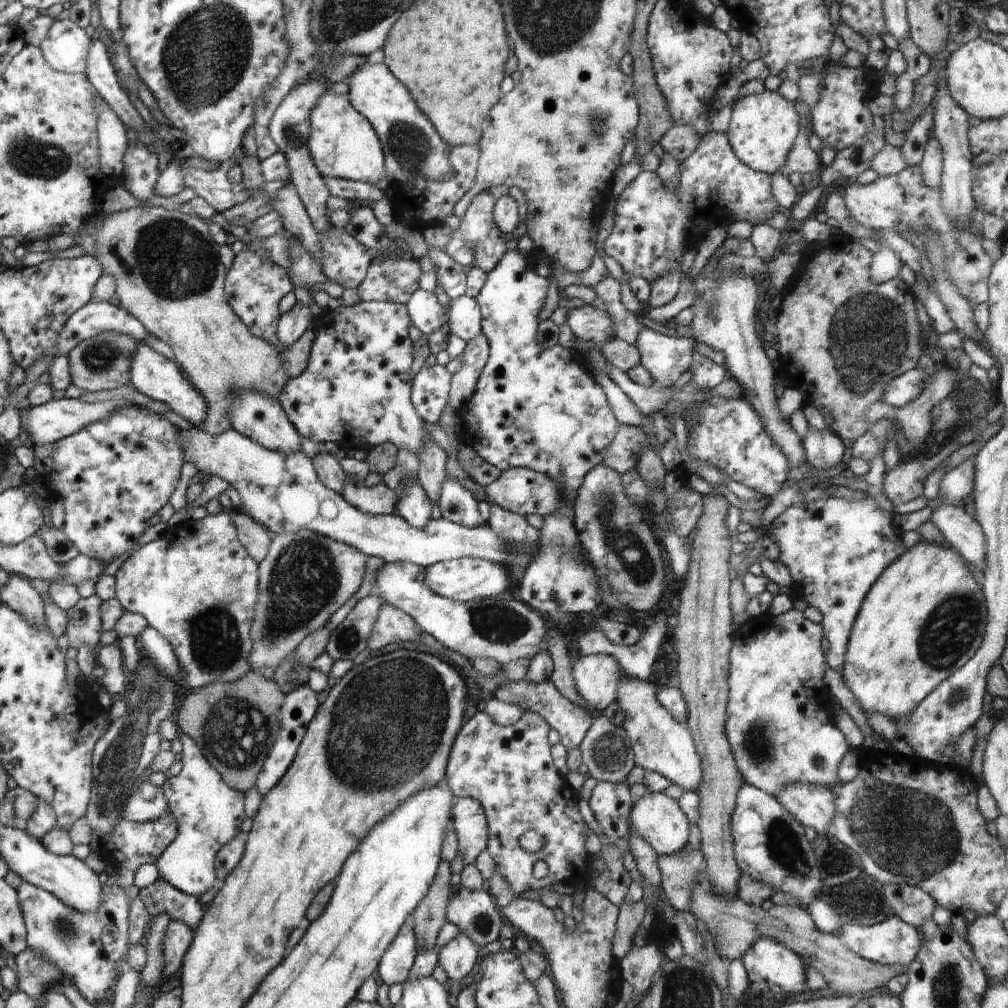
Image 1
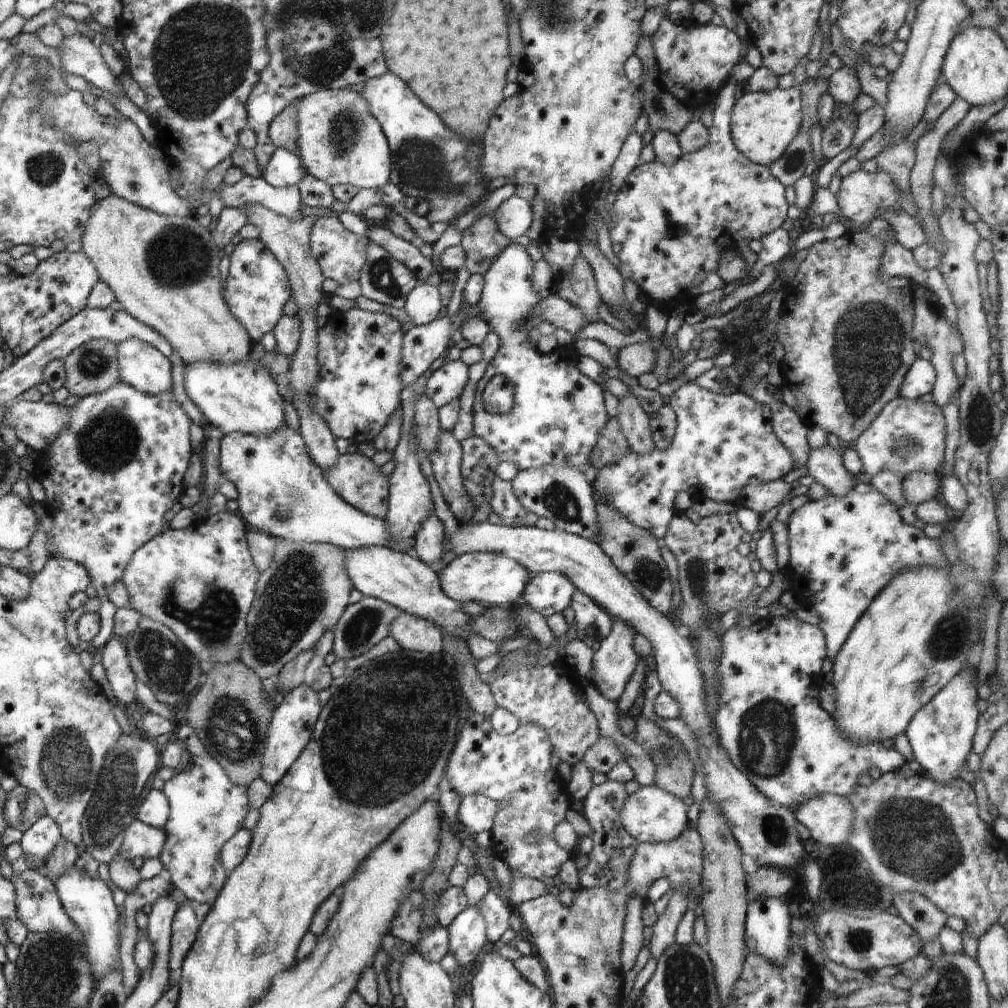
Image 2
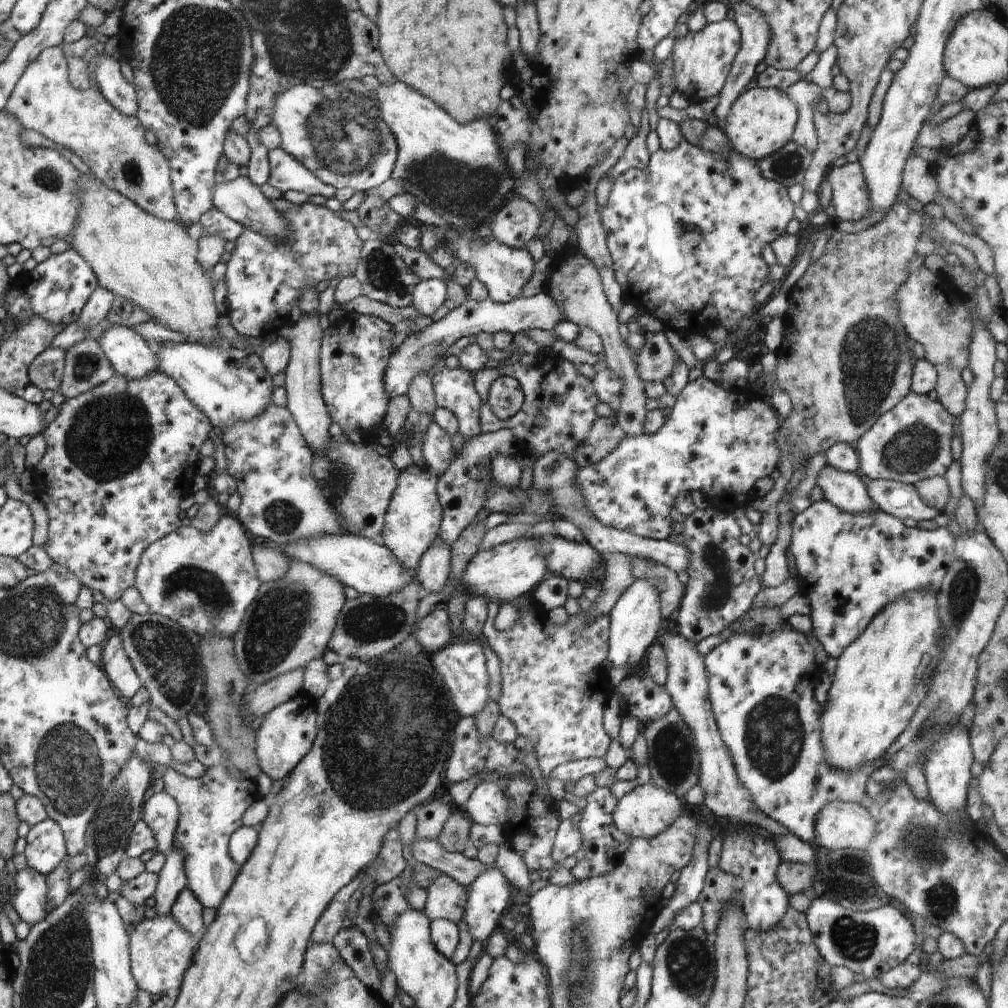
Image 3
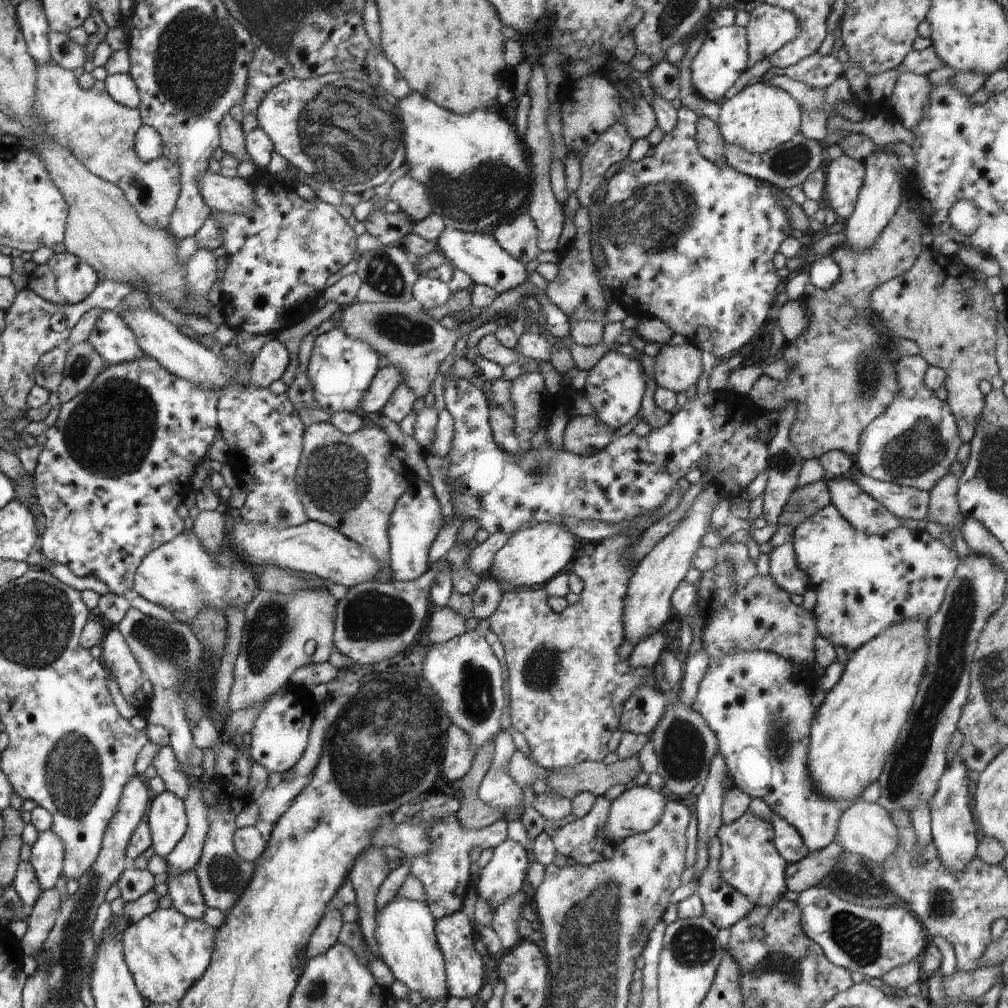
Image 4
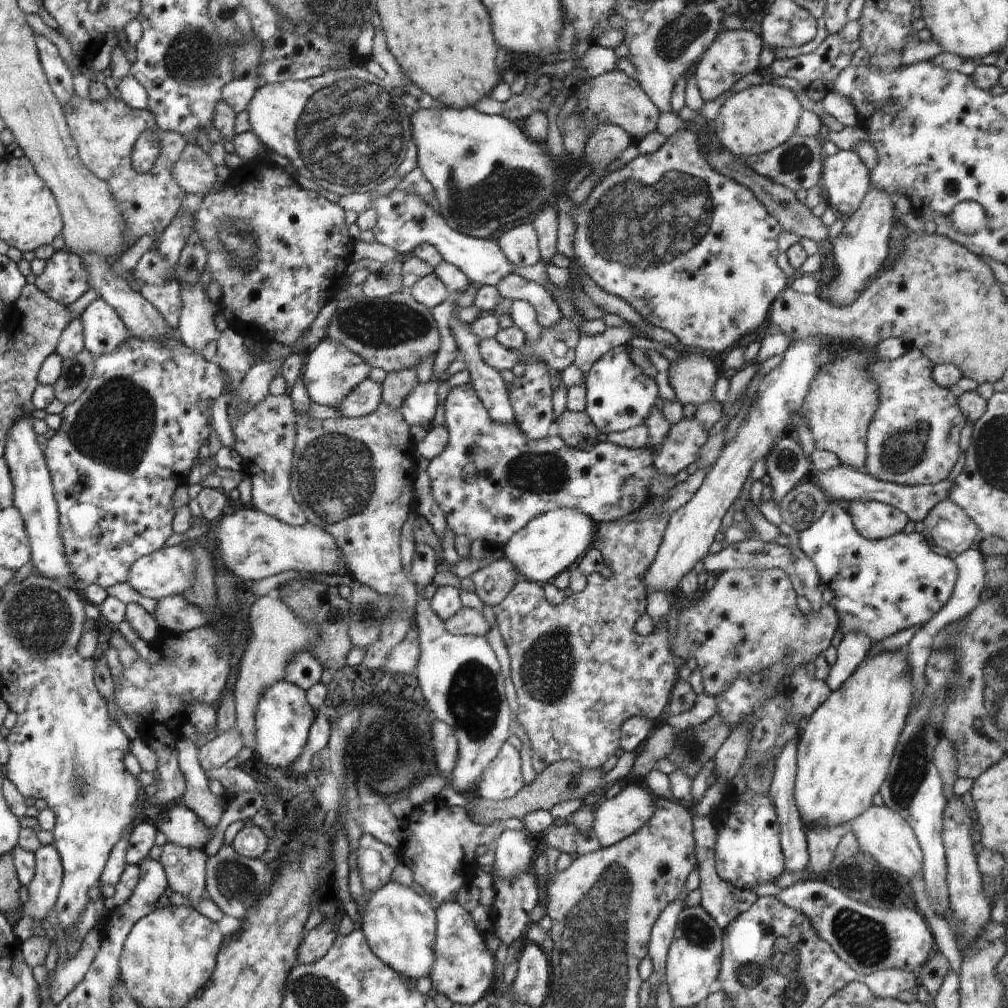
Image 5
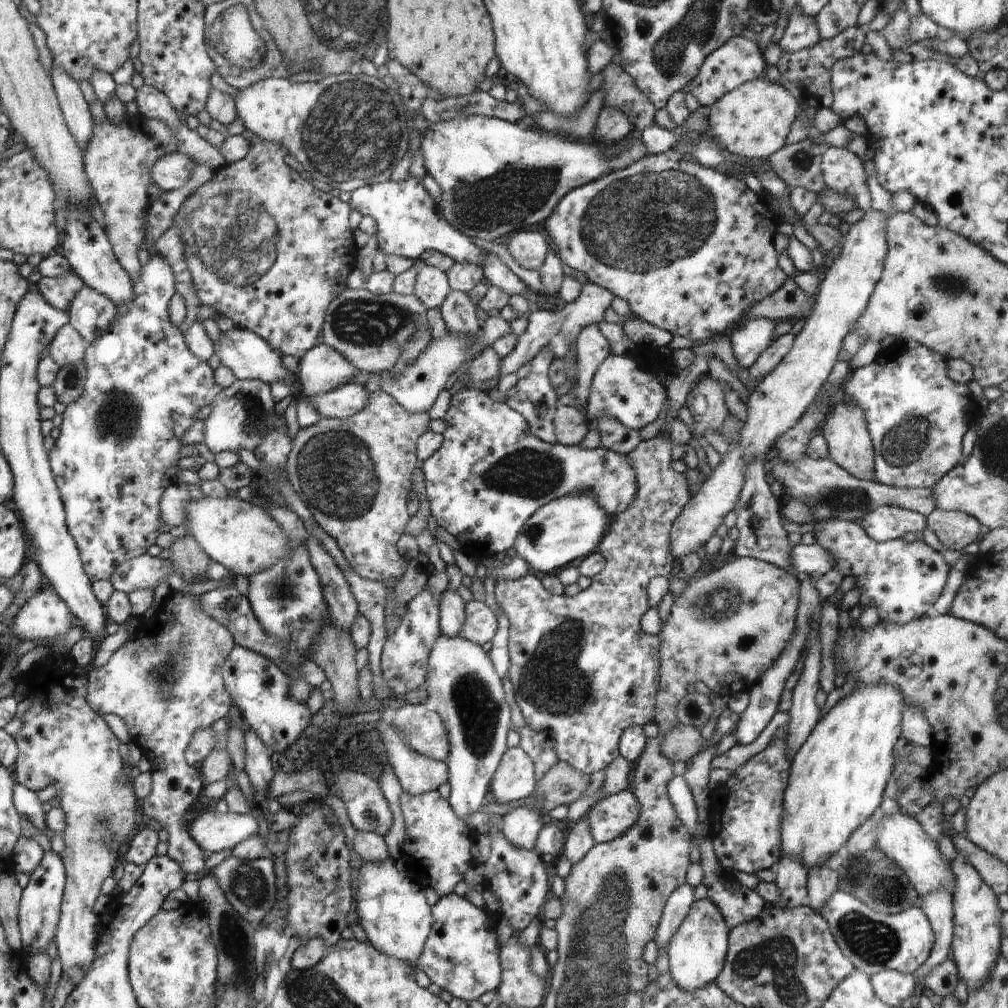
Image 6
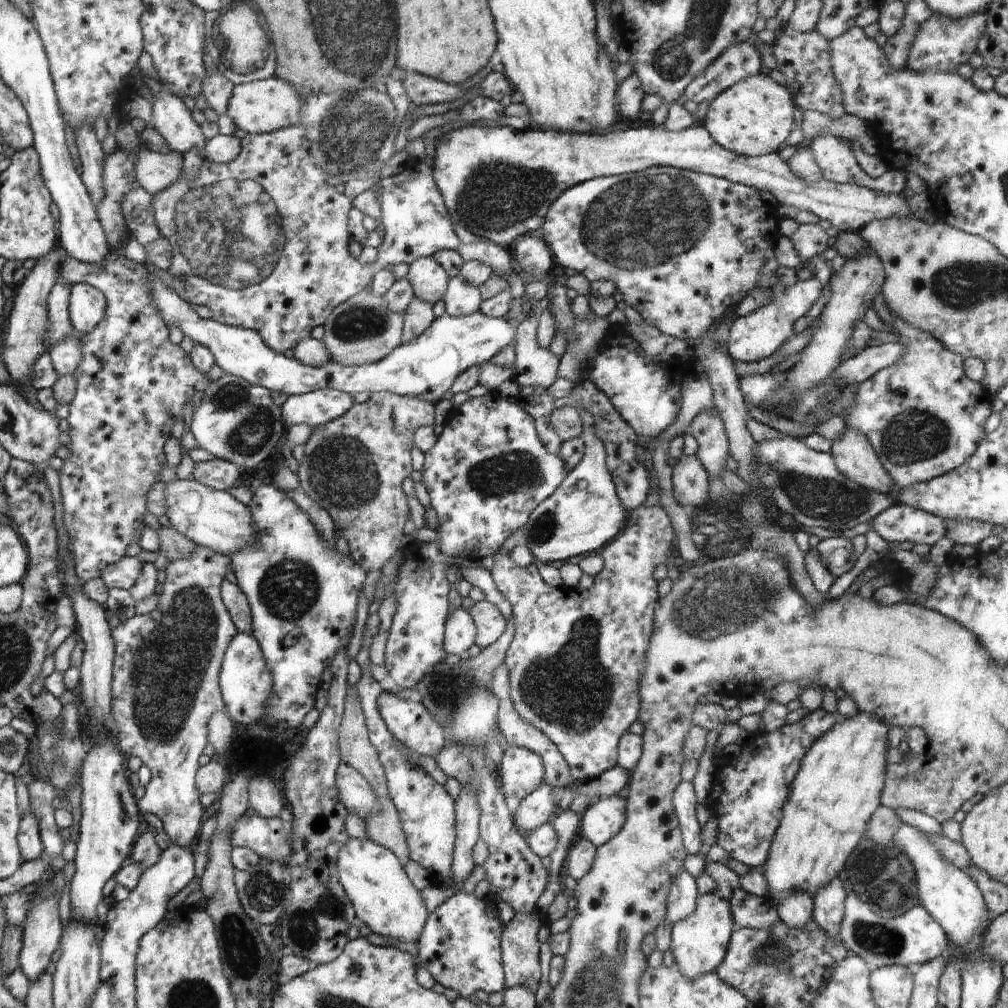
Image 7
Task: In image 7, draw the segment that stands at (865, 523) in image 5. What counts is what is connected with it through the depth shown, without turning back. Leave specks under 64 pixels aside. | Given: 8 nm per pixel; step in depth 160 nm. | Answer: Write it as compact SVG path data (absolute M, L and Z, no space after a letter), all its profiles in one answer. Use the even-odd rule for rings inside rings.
M894 503L870 522L886 542L914 542L932 546L945 536L943 518L915 509L904 503Z

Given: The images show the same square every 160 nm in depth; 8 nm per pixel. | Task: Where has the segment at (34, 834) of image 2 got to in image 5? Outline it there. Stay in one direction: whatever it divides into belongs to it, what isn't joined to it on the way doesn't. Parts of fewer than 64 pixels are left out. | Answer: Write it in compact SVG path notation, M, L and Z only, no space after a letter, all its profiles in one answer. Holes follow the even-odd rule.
M54 844L41 845L34 853L36 856L36 874L27 886L30 899L22 904L22 918L14 925L14 932L23 940L32 934L32 922L47 917L58 898L58 888L62 882L62 860Z

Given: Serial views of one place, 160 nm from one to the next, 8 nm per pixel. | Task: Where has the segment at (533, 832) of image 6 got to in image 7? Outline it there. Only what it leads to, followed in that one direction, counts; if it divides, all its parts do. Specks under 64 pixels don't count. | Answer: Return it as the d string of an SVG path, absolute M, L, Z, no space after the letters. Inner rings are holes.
M541 784L532 794L525 796L513 814L514 826L522 836L529 835L544 823L550 823L557 813L550 785Z

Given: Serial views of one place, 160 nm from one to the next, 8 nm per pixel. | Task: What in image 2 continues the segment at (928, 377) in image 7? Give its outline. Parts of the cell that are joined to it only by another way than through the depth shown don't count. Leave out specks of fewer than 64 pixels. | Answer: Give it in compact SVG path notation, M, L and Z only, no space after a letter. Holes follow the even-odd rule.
M898 396L886 403L873 423L856 439L855 451L859 454L864 472L870 476L883 470L897 472L902 477L914 471L934 473L942 466L945 430L942 407L934 402Z

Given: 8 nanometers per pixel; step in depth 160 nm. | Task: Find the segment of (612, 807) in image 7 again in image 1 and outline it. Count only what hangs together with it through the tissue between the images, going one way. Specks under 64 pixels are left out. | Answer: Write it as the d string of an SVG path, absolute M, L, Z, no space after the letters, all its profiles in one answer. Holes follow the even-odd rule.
M650 793L633 801L629 814L629 826L634 829L660 855L674 855L682 851L688 842L690 823L682 813L678 801L664 793Z

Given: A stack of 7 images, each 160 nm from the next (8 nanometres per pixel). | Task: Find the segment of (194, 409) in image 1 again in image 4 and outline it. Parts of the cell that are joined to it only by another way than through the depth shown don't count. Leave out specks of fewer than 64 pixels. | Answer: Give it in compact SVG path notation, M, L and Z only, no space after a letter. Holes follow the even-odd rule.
M104 311L87 340L104 357L106 364L129 363L145 356L137 336L117 311Z

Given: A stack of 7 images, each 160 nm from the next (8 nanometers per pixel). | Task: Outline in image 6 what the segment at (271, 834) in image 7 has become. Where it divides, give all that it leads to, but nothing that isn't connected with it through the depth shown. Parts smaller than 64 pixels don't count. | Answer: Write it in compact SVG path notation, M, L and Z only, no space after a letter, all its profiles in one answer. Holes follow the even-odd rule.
M207 811L194 819L189 833L206 852L233 849L243 838L258 833L258 822L252 815Z

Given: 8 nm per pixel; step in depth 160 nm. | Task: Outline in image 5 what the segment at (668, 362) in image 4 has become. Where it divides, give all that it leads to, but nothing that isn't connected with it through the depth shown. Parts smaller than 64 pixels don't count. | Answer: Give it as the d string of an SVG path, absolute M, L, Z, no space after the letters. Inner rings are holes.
M684 351L675 363L669 364L669 384L676 398L683 404L702 404L713 397L713 386L719 377L719 372L707 353Z

